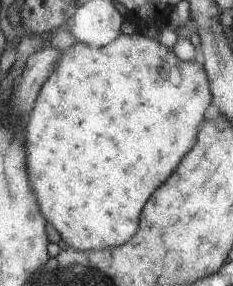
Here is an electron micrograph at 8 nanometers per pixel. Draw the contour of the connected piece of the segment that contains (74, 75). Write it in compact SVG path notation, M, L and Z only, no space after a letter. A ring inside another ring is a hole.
M121 33L116 40L108 44L94 47L90 44L76 43L70 48L62 50L60 60L56 64L54 72L50 74L48 80L42 84L40 94L29 112L24 132L24 150L26 150L26 170L30 186L34 190L36 202L42 210L46 222L52 224L62 236L61 240L67 246L76 250L102 250L108 246L120 246L128 242L140 224L140 214L148 198L162 186L162 182L176 170L180 160L194 148L196 136L198 136L198 126L204 120L204 110L212 102L212 92L208 84L206 69L200 59L184 62L173 51L171 47L164 46L156 39L134 33L132 35Z

